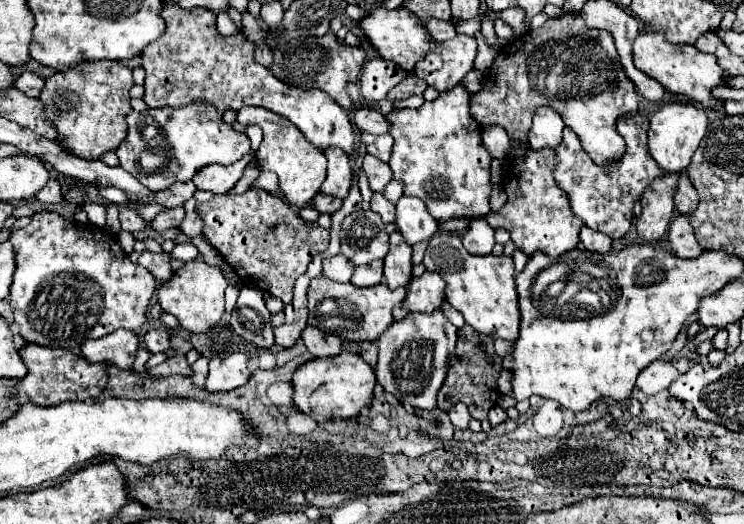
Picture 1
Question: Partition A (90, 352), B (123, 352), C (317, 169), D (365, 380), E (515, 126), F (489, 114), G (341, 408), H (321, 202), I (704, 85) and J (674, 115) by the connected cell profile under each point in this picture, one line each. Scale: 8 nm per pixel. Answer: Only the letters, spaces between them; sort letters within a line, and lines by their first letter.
A B
C
D G
E F
H
I
J

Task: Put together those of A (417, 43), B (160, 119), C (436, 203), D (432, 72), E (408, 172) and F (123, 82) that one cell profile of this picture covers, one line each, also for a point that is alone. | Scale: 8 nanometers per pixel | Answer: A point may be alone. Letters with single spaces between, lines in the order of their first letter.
A
B
C E
D
F

